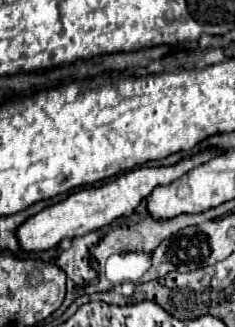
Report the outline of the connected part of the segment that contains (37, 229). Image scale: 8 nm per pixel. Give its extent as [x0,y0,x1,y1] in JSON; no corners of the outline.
[16,150,214,252]

